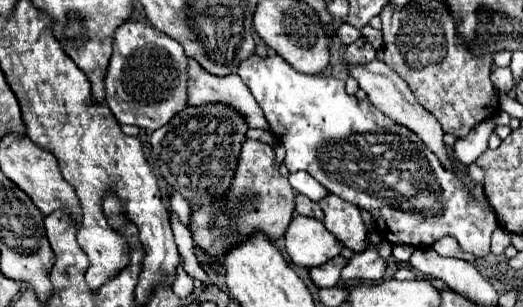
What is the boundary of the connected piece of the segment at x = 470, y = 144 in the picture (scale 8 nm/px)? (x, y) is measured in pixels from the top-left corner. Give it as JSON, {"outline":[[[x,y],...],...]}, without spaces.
{"outline":[[[486,120],[484,124],[478,124],[468,136],[458,138],[452,146],[452,158],[464,166],[470,166],[488,148],[488,138],[494,132],[494,126],[494,120]]]}

